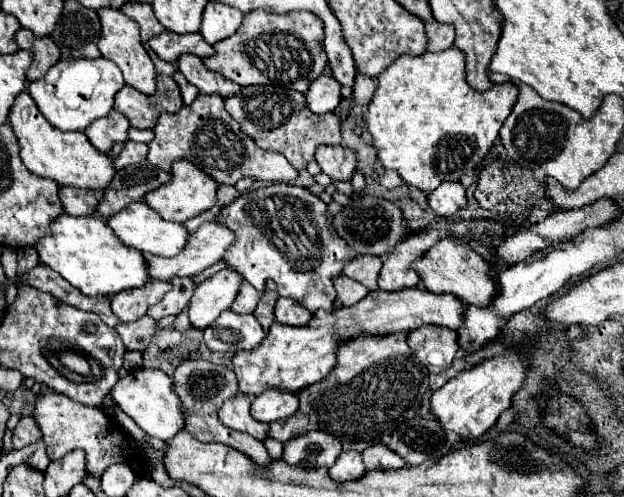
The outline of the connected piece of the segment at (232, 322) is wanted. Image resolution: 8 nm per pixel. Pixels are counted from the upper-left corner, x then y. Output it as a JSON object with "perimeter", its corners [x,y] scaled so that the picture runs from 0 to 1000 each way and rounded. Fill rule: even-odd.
{"perimeter":[[[362,624],[349,636],[343,652],[327,664],[327,688],[337,704],[349,708],[385,708],[404,704],[423,680],[423,664],[407,640],[407,632],[375,632]]]}

